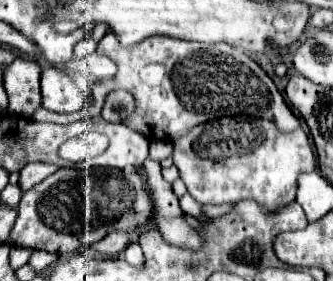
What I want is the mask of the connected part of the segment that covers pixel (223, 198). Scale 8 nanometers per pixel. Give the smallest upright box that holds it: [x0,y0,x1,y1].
[173,115,317,209]

